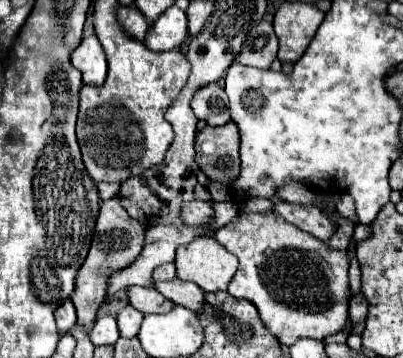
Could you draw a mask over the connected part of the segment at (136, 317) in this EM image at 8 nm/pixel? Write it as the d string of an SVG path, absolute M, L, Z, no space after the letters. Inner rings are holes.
M132 305L124 307L118 313L118 329L120 329L120 335L122 337L136 337L138 331L140 331L142 319L144 319L144 313L140 313L138 309L134 309Z

